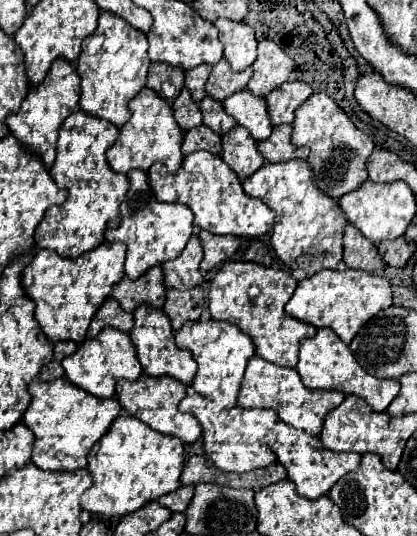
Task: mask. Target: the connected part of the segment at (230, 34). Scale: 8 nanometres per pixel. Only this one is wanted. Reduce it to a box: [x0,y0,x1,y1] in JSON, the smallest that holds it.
[214,18,256,72]

